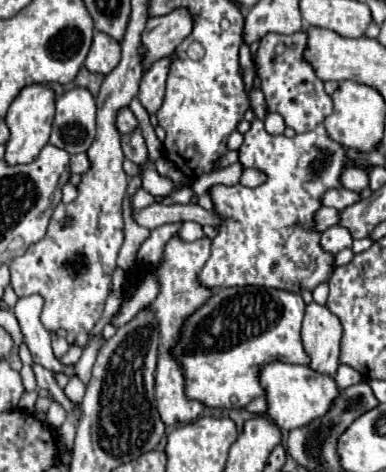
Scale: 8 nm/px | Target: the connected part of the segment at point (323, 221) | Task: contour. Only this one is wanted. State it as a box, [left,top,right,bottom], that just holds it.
[318,206,340,232]

